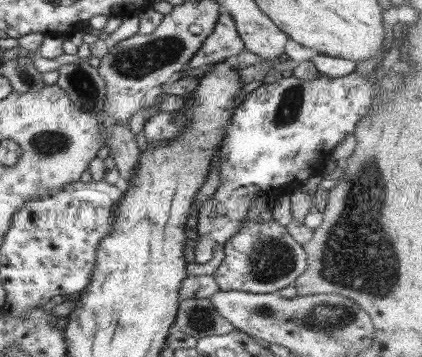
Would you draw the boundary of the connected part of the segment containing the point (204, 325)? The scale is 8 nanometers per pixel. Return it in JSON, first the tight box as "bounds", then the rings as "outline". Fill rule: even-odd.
{"bounds":[174,298,235,338],"outline":[[[209,298],[180,300],[174,326],[194,338],[224,335],[235,328],[214,308]]]}

